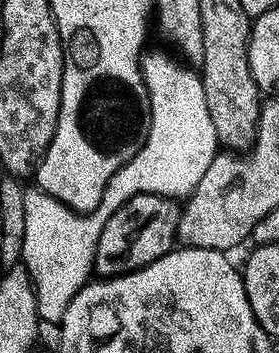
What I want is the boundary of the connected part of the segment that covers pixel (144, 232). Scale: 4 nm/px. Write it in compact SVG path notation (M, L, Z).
M141 193L128 199L111 215L108 223L104 223L104 231L100 231L93 266L97 276L119 277L133 269L148 267L148 263L156 263L156 259L175 248L181 214L182 205L173 197Z

